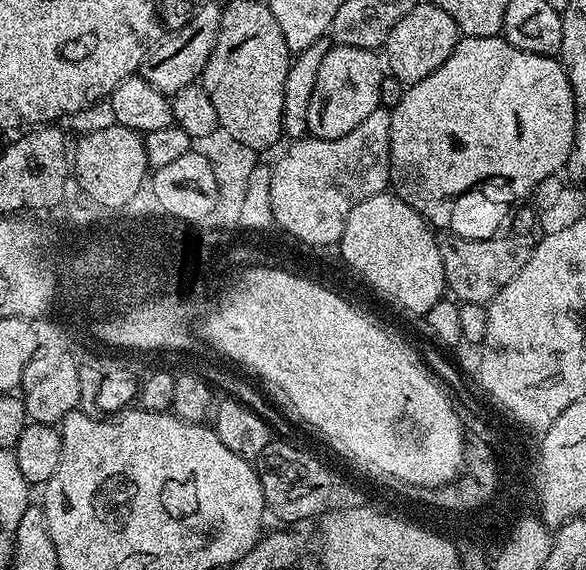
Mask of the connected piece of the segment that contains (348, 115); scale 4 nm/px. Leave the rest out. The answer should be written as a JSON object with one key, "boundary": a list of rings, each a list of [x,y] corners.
{"boundary":[[[329,46],[326,57],[322,57],[322,69],[318,69],[314,97],[310,97],[309,132],[317,139],[337,139],[350,133],[350,129],[370,117],[370,113],[380,106],[380,82],[385,74],[381,56],[376,51]]]}

